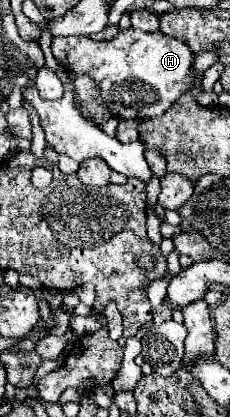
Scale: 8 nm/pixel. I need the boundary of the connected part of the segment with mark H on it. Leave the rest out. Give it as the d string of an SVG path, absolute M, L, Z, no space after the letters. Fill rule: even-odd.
M130 27L120 31L112 41L56 37L52 39L52 53L64 69L76 75L90 75L102 89L106 107L120 119L158 117L182 93L190 91L196 81L196 73L192 71L194 53L190 47L160 31L144 33Z

